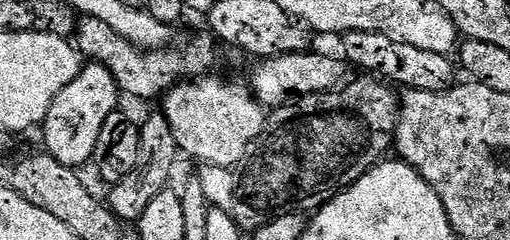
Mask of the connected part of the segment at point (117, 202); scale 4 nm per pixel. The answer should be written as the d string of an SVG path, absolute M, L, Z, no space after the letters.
M155 112L146 123L141 123L138 131L138 155L136 165L128 176L124 176L118 182L109 187L110 198L108 205L123 223L137 223L138 217L148 208L148 204L162 190L167 189L170 173L174 170L174 157L179 157L180 151L176 140L170 131L170 125L166 123L166 115Z

